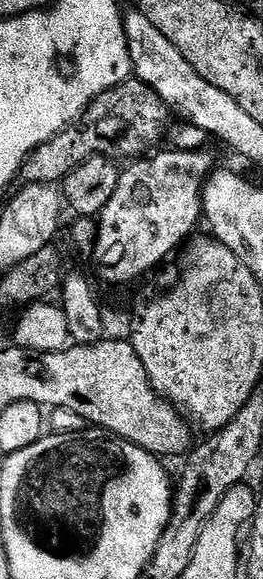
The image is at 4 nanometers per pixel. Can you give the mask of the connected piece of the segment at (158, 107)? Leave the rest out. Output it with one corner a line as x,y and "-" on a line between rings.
135,79
123,81
118,87
95,97
79,121
39,145
22,163
19,180
24,185
55,186
87,157
107,157
117,163
123,162
123,157
143,158
159,146
156,144
163,137
165,140
170,129
168,116
168,104
149,85

